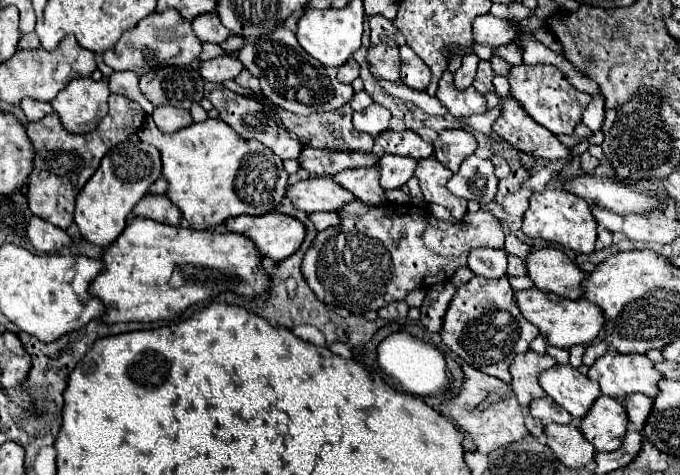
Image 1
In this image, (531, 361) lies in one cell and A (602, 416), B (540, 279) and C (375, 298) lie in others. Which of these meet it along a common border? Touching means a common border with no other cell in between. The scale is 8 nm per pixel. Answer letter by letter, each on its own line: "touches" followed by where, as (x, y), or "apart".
A: apart
B: apart
C: apart

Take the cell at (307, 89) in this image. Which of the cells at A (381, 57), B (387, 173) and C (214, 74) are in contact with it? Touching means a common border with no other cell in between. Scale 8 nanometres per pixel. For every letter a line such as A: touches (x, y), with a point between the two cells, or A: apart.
A: apart
B: apart
C: touches (241, 62)

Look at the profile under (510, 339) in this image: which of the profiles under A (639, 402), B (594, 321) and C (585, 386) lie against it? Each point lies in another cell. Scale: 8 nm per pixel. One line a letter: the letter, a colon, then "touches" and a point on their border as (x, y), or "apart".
A: apart
B: touches (522, 314)
C: apart

